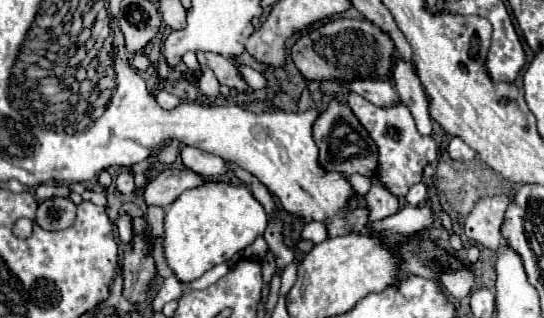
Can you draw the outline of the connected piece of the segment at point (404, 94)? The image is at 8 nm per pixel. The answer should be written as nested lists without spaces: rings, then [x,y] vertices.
[[[401,55],[393,61],[393,77],[395,77],[395,89],[403,103],[411,107],[411,113],[415,115],[417,127],[423,135],[431,135],[431,117],[427,111],[427,99],[423,93],[423,87],[419,83],[419,77],[409,61],[405,61]]]

